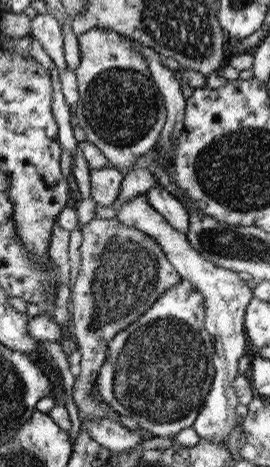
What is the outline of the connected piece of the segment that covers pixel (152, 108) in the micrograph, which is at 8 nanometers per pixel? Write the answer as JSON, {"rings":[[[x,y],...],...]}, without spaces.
{"rings":[[[106,28],[88,29],[78,35],[79,64],[74,70],[78,101],[72,107],[73,124],[80,127],[86,141],[98,148],[111,165],[128,167],[138,161],[140,155],[148,153],[160,137],[160,129],[166,119],[162,96],[152,81],[146,59],[138,53],[134,40],[121,36]]]}

